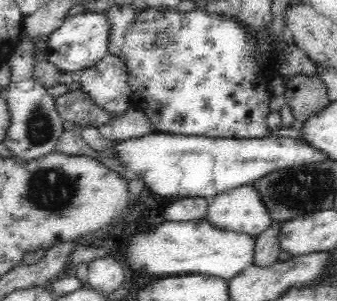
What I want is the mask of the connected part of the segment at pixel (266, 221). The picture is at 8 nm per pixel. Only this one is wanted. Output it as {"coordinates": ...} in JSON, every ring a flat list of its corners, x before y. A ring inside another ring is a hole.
{"coordinates":[[251,183,220,193,208,199,204,218,209,224,215,226,215,228,246,233,254,238,272,226,268,209,265,208,263,199,257,194,257,189,253,188]]}

